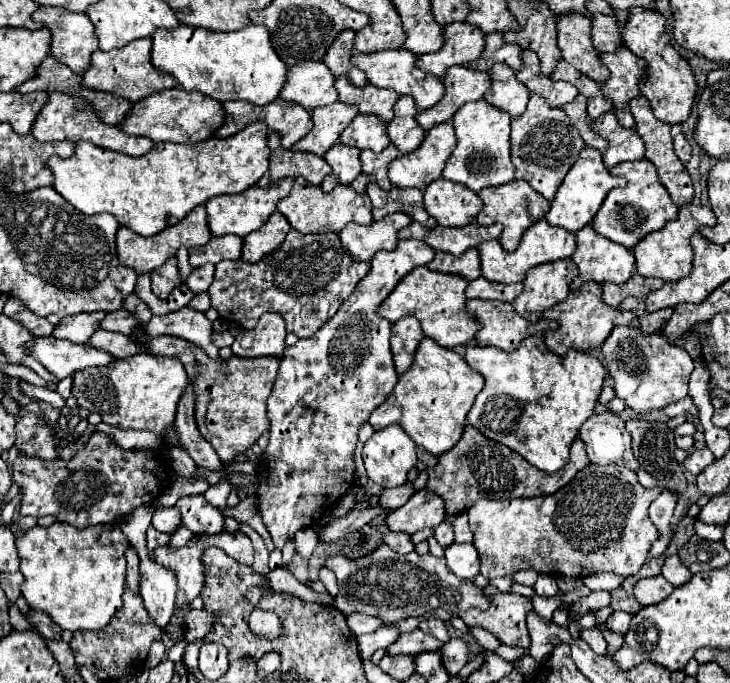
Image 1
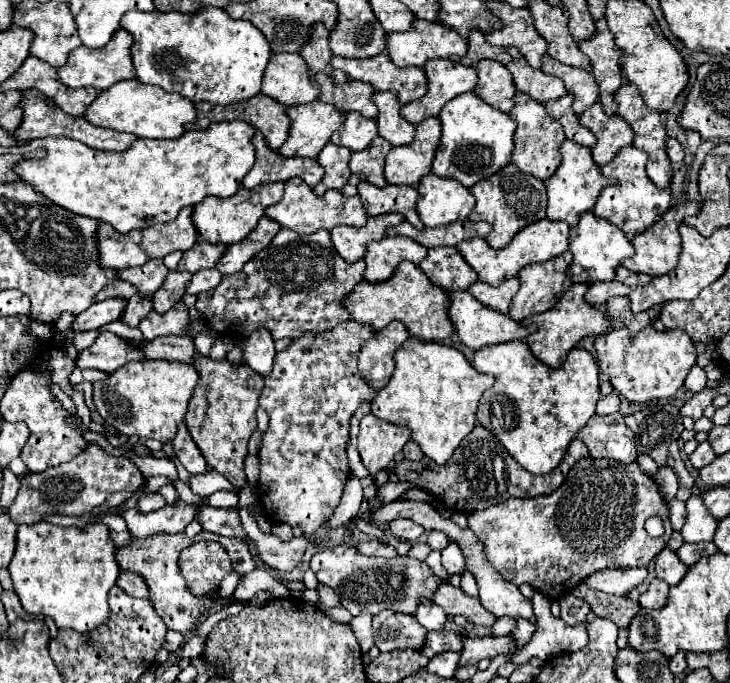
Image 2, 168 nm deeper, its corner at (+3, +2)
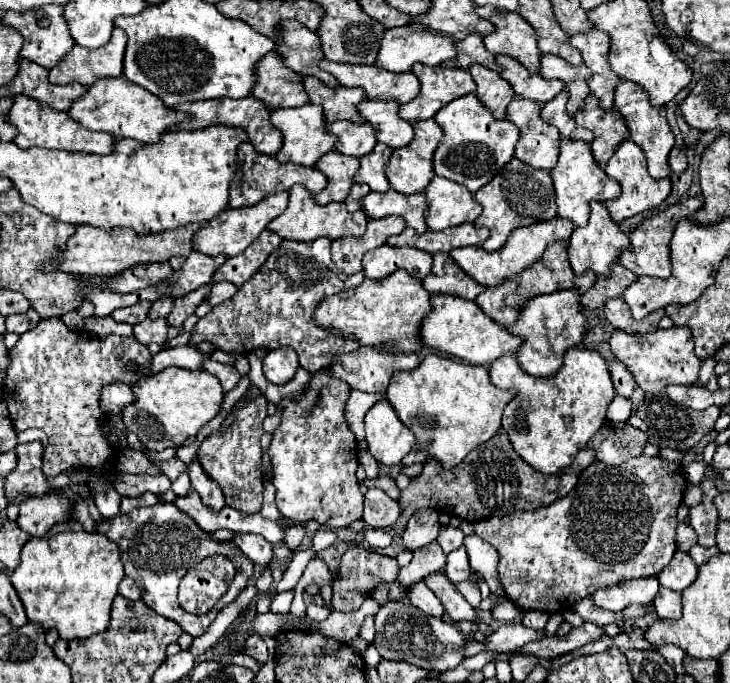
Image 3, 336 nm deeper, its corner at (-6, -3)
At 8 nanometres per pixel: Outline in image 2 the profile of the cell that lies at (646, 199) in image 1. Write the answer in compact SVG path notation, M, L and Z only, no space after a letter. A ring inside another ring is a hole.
M627 146L609 164L605 164L601 168L603 176L615 178L617 184L607 186L599 194L599 200L593 208L593 212L595 212L595 216L609 220L617 228L621 228L629 238L645 232L649 226L653 226L657 220L661 220L661 216L671 208L671 200L673 200L671 190L659 190L649 180L647 172L645 172L645 164L647 164L647 154L643 154L641 150L637 150L633 146Z

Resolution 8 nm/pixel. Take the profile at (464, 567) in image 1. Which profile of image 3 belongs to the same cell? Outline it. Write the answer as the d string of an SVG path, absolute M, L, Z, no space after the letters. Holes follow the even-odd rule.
M464 547L448 553L448 561L446 561L446 575L452 583L460 583L460 581L466 581L470 579L470 565L468 565L468 553Z

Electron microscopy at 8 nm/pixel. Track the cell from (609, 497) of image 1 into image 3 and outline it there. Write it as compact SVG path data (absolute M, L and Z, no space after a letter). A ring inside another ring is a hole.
M634 457L608 467L594 461L580 475L576 489L536 511L516 511L502 519L482 519L474 523L474 533L498 551L498 577L506 597L524 611L562 613L576 601L590 597L596 589L620 585L624 581L658 575L676 553L676 511L688 487L684 465L662 457Z

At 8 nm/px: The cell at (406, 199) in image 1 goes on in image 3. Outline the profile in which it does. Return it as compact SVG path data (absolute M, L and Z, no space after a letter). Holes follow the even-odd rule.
M392 189L386 191L386 193L370 191L362 199L362 205L364 205L364 213L370 219L398 215L416 233L424 233L428 229L426 223L424 223L424 211L426 211L426 197L424 197L424 193L402 195L402 193L392 191Z

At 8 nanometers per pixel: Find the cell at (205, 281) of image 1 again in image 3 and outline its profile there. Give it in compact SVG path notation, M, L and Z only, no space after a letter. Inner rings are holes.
M216 283L216 285L212 285L212 291L206 301L214 307L214 305L220 305L220 303L232 299L236 295L236 291L238 291L238 287L232 283Z

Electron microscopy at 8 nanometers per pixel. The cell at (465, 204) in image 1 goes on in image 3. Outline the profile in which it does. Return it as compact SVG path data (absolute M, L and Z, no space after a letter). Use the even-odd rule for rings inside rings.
M434 177L424 189L424 195L428 203L426 225L432 231L472 223L482 213L480 203L476 203L464 185L456 185L444 177Z

